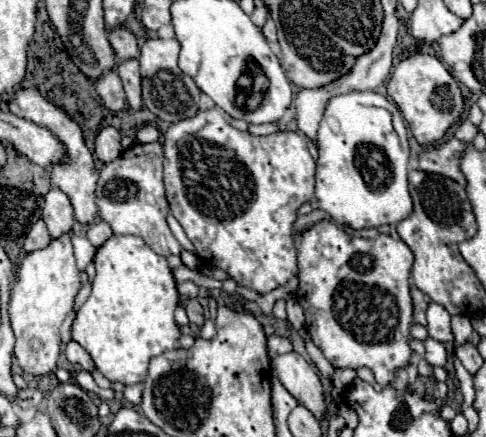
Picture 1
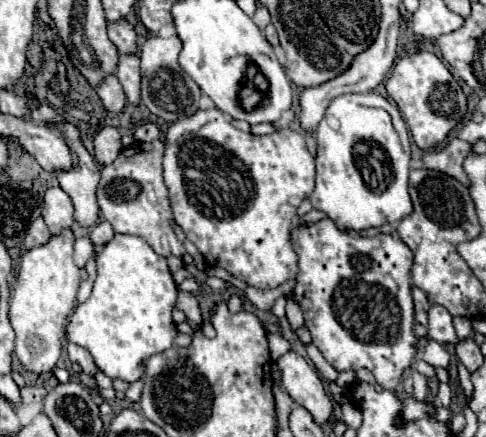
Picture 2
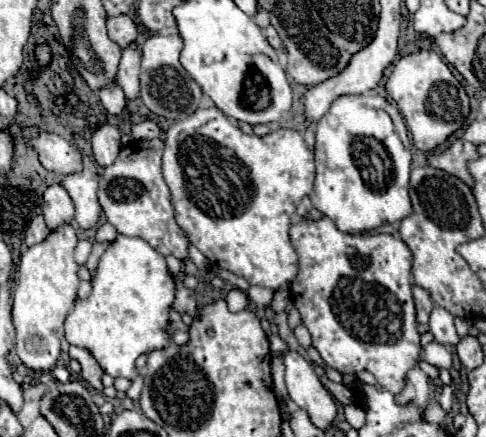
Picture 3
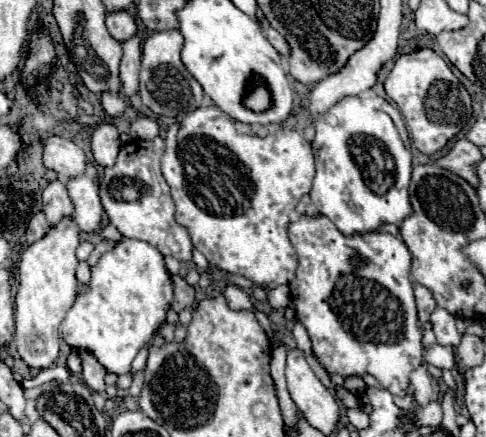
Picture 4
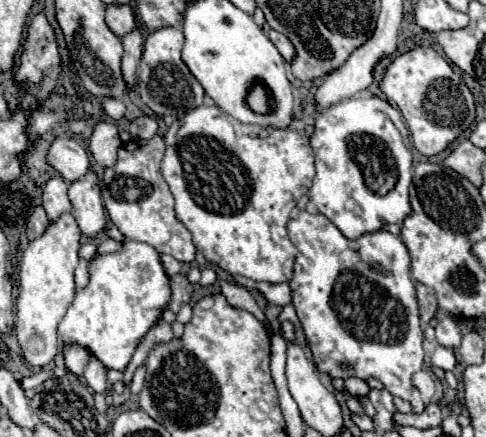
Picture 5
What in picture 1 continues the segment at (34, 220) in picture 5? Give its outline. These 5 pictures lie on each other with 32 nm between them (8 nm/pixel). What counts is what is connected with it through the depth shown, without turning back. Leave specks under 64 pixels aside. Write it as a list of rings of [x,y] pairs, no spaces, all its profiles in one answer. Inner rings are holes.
[[[38,220],[38,222],[32,226],[32,230],[28,232],[28,236],[26,236],[24,250],[26,250],[26,254],[30,254],[30,252],[34,252],[34,250],[46,248],[46,246],[50,244],[50,240],[52,240],[52,238],[48,236],[48,230],[46,230],[44,220]]]

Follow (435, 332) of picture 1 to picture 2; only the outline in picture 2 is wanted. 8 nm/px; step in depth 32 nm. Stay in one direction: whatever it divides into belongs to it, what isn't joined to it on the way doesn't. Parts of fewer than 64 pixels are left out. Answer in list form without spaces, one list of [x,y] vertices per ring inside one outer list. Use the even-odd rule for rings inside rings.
[[[432,304],[428,310],[428,336],[440,344],[456,344],[458,342],[450,312],[438,304]]]

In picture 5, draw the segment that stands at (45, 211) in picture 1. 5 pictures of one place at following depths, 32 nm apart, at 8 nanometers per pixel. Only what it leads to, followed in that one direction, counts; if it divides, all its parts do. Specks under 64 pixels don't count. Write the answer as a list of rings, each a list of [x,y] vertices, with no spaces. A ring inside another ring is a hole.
[[[56,176],[48,180],[44,194],[42,194],[42,206],[48,214],[48,220],[58,220],[64,212],[72,212],[72,204],[68,200],[68,184]]]

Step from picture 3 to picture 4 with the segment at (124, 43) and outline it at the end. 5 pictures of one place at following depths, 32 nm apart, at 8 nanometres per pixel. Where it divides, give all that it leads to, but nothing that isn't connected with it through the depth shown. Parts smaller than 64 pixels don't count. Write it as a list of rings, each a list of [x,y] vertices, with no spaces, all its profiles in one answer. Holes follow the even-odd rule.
[[[114,12],[114,14],[106,14],[106,26],[108,32],[114,40],[118,42],[126,42],[128,38],[136,36],[136,24],[134,18],[128,12]]]

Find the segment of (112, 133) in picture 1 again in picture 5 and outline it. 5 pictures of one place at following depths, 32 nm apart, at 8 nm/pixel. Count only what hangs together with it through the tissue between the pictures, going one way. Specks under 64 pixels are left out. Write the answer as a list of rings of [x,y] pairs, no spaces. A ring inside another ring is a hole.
[[[110,122],[96,124],[92,136],[90,136],[90,152],[94,160],[100,166],[114,166],[116,164],[116,152],[122,146],[122,140],[118,136],[118,128]]]

